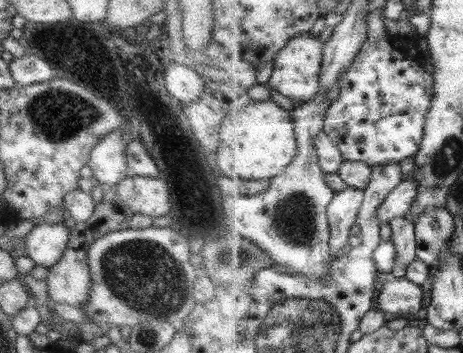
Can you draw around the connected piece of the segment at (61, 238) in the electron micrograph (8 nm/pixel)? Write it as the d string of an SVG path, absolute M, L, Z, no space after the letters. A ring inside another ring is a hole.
M63 222L36 223L27 234L22 253L34 260L35 264L49 268L60 260L69 242L70 227Z

